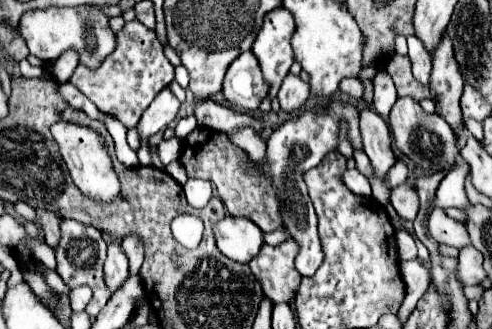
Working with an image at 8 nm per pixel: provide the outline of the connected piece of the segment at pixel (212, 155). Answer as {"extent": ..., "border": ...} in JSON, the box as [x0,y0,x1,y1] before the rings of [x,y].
{"extent":[181,127,281,233],"border":[[[197,127],[189,137],[181,143],[183,155],[181,163],[187,171],[187,177],[199,177],[199,179],[209,179],[215,183],[219,197],[227,209],[229,215],[233,217],[247,217],[251,219],[263,233],[275,231],[281,227],[281,217],[279,217],[279,201],[275,199],[275,189],[265,177],[253,177],[247,175],[241,167],[239,161],[247,157],[245,151],[235,147],[223,133],[209,131],[203,127]]]}

